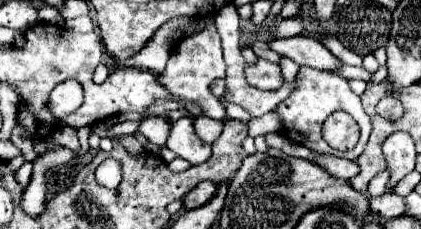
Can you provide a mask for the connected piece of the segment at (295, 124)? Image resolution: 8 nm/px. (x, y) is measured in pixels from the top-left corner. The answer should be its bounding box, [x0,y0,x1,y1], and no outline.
[275,66,371,160]

